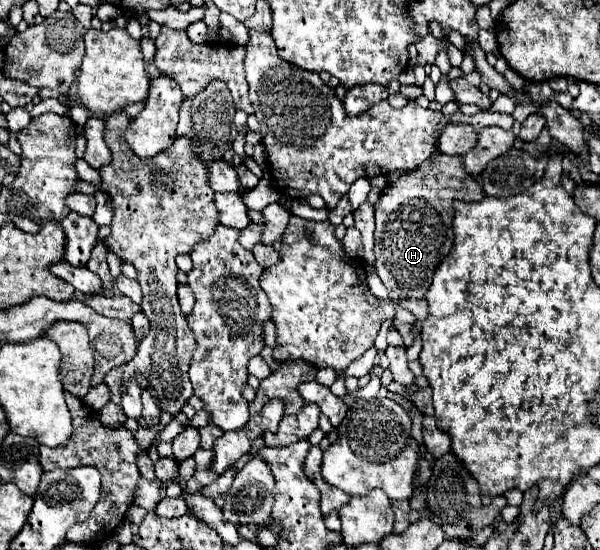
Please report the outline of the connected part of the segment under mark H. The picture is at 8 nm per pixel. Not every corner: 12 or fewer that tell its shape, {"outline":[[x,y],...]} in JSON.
{"outline":[[443,153],[375,205],[375,269],[425,297],[453,245],[453,201],[481,201]]}

